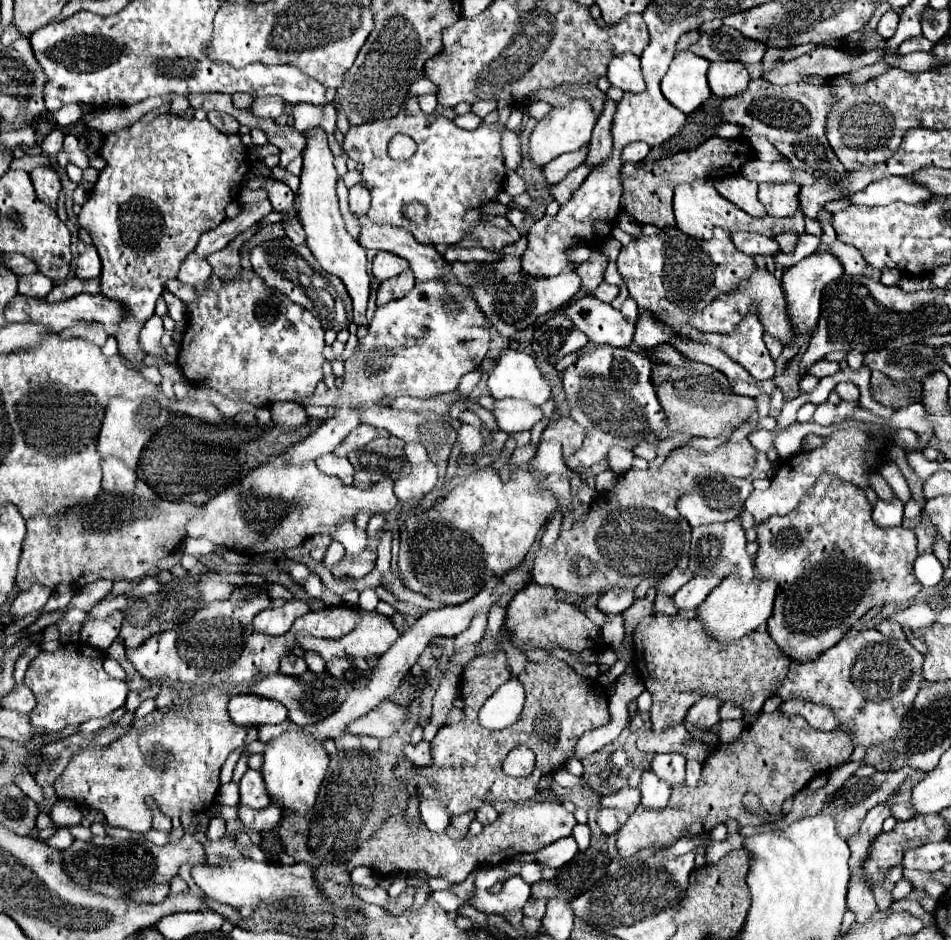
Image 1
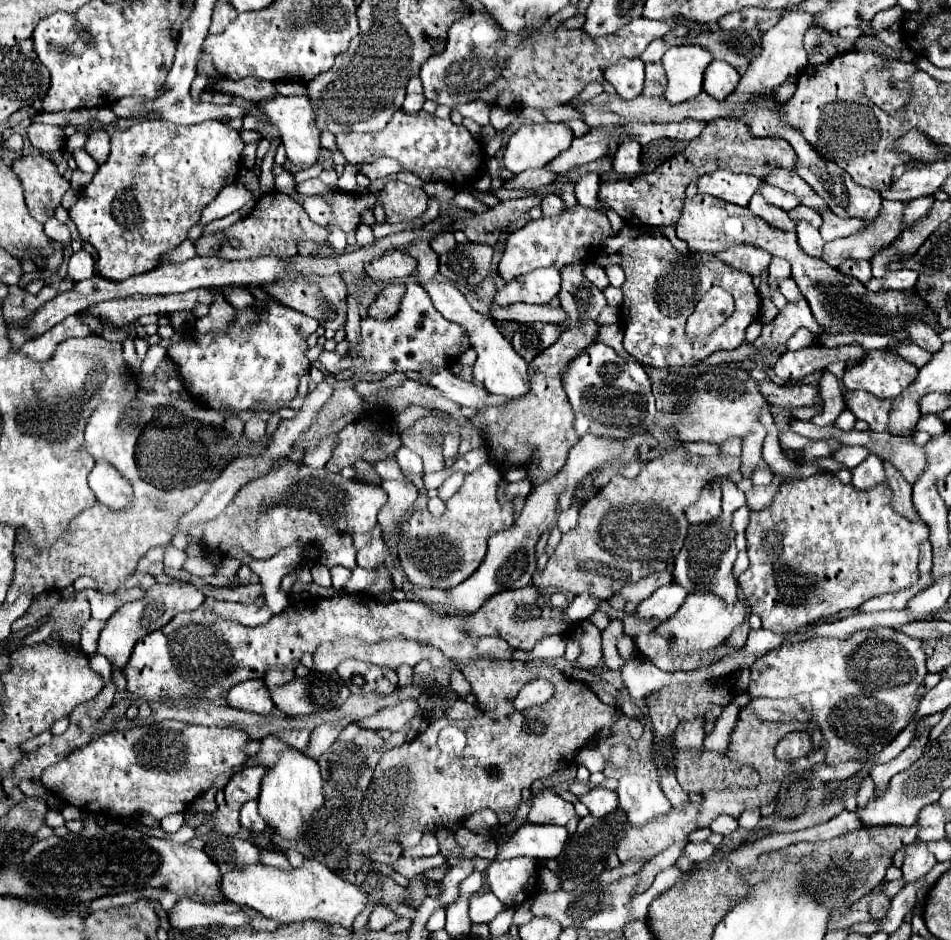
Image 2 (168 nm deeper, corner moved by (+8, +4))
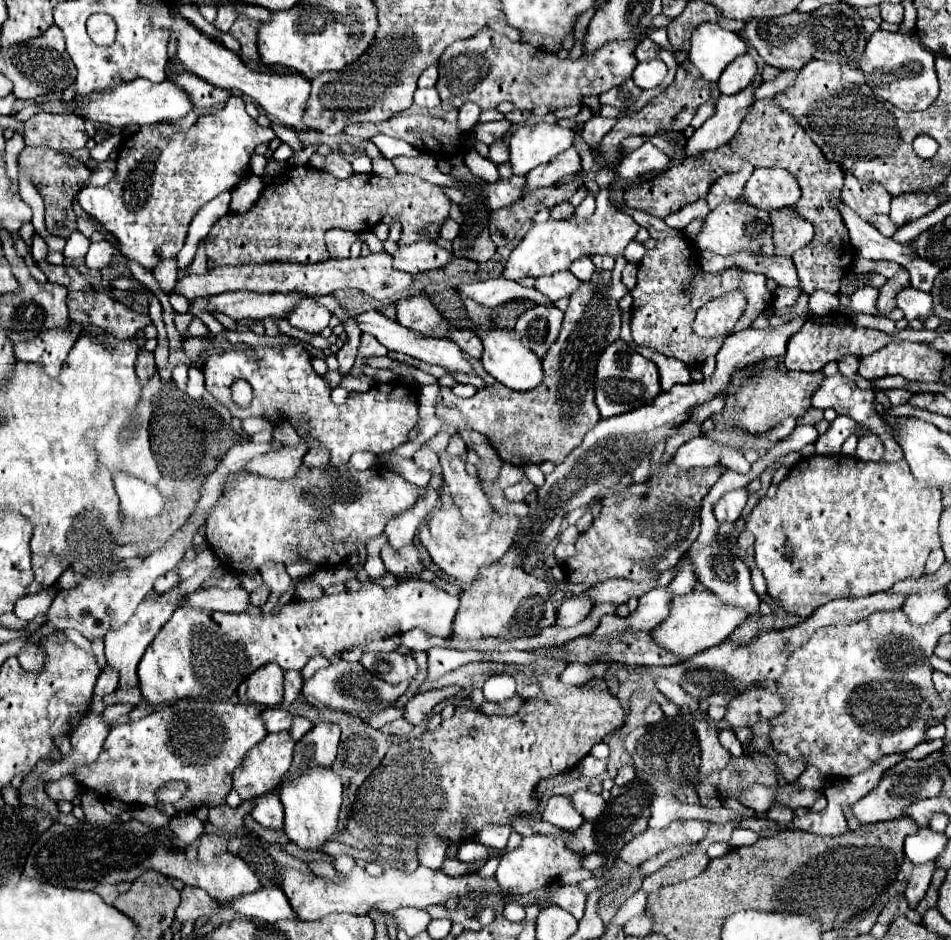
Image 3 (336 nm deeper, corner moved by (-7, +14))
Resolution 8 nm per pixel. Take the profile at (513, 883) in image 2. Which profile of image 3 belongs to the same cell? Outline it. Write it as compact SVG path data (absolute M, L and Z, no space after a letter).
M531 835L531 837L523 837L523 843L515 851L509 851L501 857L495 879L507 893L525 895L553 883L559 877L559 873L577 867L581 867L581 855L569 851L563 837Z

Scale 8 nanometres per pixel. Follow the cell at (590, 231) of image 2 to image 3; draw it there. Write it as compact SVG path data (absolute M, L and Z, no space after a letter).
M601 186L599 195L595 197L596 209L589 217L569 217L569 219L547 219L545 223L535 223L523 241L513 249L505 269L505 279L519 279L519 277L541 277L551 275L555 271L569 269L569 265L579 257L591 257L591 255L619 255L627 247L629 241L633 241L635 233L639 231L639 225L627 215L615 209L609 203L609 186Z

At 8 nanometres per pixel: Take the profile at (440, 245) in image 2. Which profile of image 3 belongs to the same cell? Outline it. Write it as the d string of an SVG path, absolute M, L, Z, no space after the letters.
M447 219L443 223L443 229L441 229L441 239L447 239L447 241L453 241L459 233L459 223L455 223L453 219Z

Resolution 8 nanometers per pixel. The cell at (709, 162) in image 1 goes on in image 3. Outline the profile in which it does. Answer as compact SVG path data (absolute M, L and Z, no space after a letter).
M759 99L749 109L749 115L743 119L735 137L711 151L701 153L699 157L687 157L683 163L673 165L661 175L631 183L625 189L625 203L633 209L643 209L655 217L667 217L685 205L695 203L699 197L707 195L709 185L717 181L721 175L731 173L741 167L743 161L753 163L753 167L781 167L793 173L803 191L801 199L793 205L795 211L813 223L815 237L813 241L797 251L792 260L797 267L797 275L801 281L801 289L805 293L813 293L815 289L825 289L831 293L839 291L839 281L845 277L847 269L853 265L855 249L851 249L851 241L847 237L847 229L843 229L843 219L839 211L829 203L829 197L839 197L843 187L843 171L839 165L827 161L821 149L811 141L807 131L783 111L775 99Z

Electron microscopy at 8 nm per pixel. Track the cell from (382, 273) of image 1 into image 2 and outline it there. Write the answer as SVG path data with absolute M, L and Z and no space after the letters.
M396 251L396 253L388 253L388 255L376 259L376 263L372 261L366 267L366 275L372 277L374 281L392 283L392 281L400 281L404 277L410 277L414 273L414 269L416 269L416 259L404 251Z

